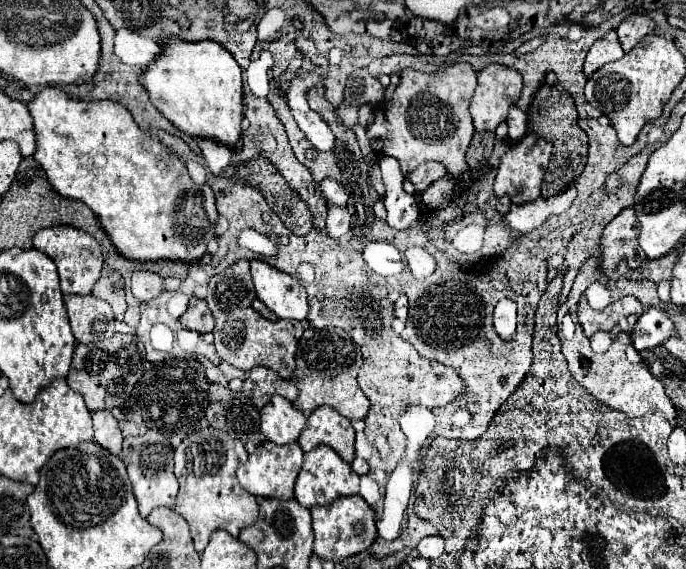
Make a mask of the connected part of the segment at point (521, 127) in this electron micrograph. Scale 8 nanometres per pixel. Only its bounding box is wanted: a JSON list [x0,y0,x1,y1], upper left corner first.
[507,106,527,140]

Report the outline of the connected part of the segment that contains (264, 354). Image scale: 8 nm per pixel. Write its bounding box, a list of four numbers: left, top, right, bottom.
[213,308,303,378]

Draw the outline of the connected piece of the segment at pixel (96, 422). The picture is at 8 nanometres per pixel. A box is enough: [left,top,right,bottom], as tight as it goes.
[93,410,121,454]

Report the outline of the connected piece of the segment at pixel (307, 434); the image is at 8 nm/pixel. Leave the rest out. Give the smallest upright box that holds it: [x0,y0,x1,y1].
[297,406,355,462]

